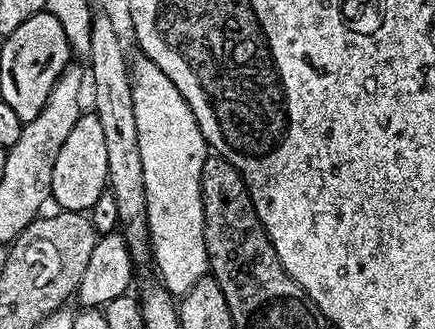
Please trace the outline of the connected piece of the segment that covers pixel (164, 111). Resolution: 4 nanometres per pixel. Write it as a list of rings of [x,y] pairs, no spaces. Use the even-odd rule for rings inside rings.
[[[134,51],[129,54],[128,68],[130,70],[130,83],[132,85],[132,111],[136,111],[136,136],[140,143],[140,160],[144,167],[144,191],[146,192],[146,222],[148,223],[148,231],[150,232],[150,251],[149,256],[154,257],[154,265],[158,268],[160,284],[163,289],[168,290],[172,295],[184,295],[190,290],[201,277],[207,276],[208,266],[210,264],[210,256],[208,255],[208,247],[204,241],[204,203],[202,202],[202,172],[204,171],[204,163],[208,156],[208,146],[204,135],[200,131],[200,127],[196,123],[196,115],[192,115],[192,107],[188,107],[188,103],[184,99],[184,95],[180,95],[180,91],[176,91],[176,83],[172,83],[172,79],[168,79],[168,75],[164,75],[164,71],[160,71],[160,67],[156,67],[156,63],[152,63],[152,59],[148,59],[141,51]]]

